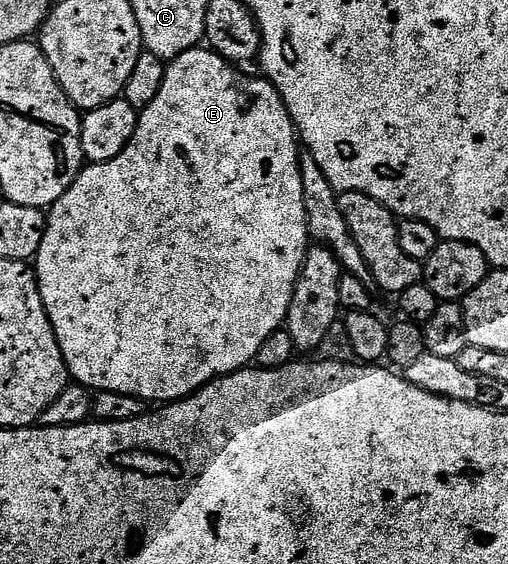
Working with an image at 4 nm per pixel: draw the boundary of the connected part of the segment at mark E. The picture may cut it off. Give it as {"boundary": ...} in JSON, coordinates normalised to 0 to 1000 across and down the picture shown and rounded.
{"boundary":[[[402,80],[374,87],[366,94],[352,98],[348,105],[337,106],[323,121],[323,142],[319,144],[319,158],[311,158],[311,172],[303,172],[303,179],[295,179],[295,186],[287,186],[274,199],[268,227],[264,229],[264,243],[256,243],[248,264],[240,264],[240,271],[232,271],[232,278],[224,278],[207,289],[173,289],[159,301],[157,312],[138,328],[138,335],[130,335],[130,342],[122,342],[122,349],[110,360],[104,360],[93,376],[94,397],[91,399],[91,413],[83,420],[83,434],[75,441],[67,461],[71,502],[79,509],[83,541],[91,548],[94,567],[106,583],[106,598],[114,605],[114,619],[122,619],[122,633],[126,635],[126,645],[134,649],[136,667],[156,679],[157,684],[171,686],[183,695],[215,693],[234,700],[262,700],[264,706],[285,709],[293,716],[329,718],[343,715],[350,707],[362,707],[370,700],[380,700],[386,691],[394,686],[404,686],[419,672],[429,672],[437,665],[449,665],[457,658],[478,658],[482,651],[502,638],[510,619],[524,610],[524,601],[561,578],[575,521],[598,468],[598,452],[610,436],[606,401],[602,399],[602,363],[594,349],[594,307],[591,305],[594,261],[587,252],[583,225],[575,220],[571,200],[563,193],[563,186],[555,179],[543,152],[518,137],[502,140],[500,135],[478,133],[472,126],[478,124],[467,122],[447,105],[435,101],[427,90],[415,89]]]}

